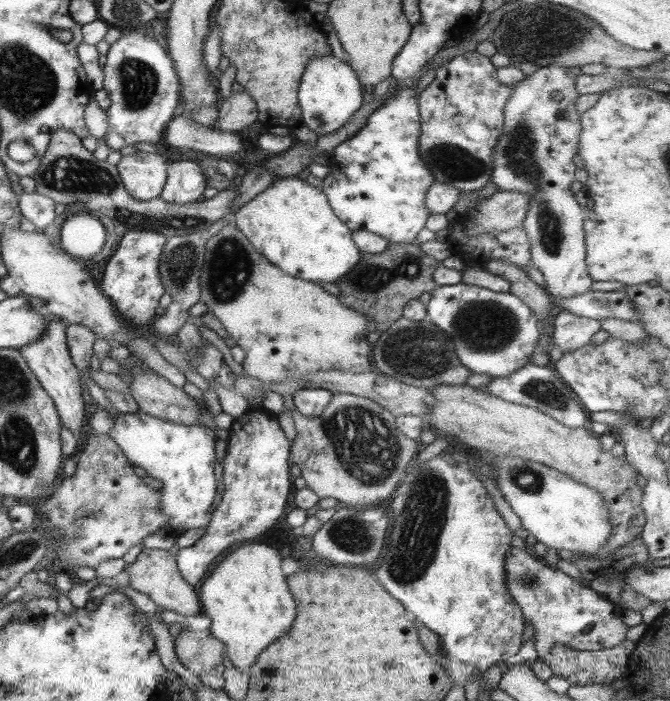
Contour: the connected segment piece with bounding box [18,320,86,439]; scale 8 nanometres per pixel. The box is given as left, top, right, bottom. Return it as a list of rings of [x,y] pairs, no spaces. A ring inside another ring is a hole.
[[[50,320],[46,322],[46,330],[42,332],[42,336],[22,348],[18,348],[31,372],[34,372],[34,377],[42,385],[42,388],[50,395],[58,416],[64,426],[71,430],[77,439],[82,436],[82,428],[84,428],[84,420],[86,418],[86,404],[84,396],[82,396],[82,385],[79,370],[74,366],[71,359],[69,348],[67,345],[67,324],[59,320]]]

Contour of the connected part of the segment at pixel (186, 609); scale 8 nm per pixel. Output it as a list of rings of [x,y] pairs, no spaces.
[[[143,548],[132,564],[126,564],[122,572],[128,574],[128,583],[132,589],[145,594],[164,611],[174,611],[185,617],[197,616],[202,613],[199,594],[182,576],[177,568],[175,552],[164,549]]]

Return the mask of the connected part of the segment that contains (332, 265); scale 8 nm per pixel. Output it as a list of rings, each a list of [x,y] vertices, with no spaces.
[[[297,176],[274,178],[270,188],[256,194],[250,202],[239,208],[234,215],[234,225],[254,248],[264,255],[274,266],[281,268],[286,274],[310,282],[325,282],[334,284],[346,272],[364,258],[361,250],[354,243],[352,234],[344,222],[336,216],[329,205],[326,193],[316,186],[310,185],[306,180]]]

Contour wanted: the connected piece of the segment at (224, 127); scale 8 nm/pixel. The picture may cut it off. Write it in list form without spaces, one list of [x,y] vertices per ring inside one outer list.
[[[248,92],[232,93],[222,102],[219,120],[212,127],[219,132],[240,133],[259,121],[258,106]]]

